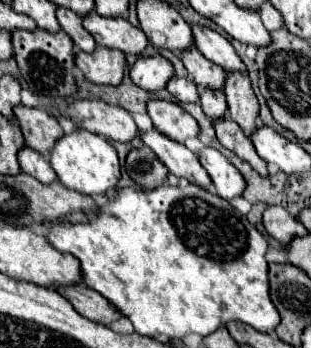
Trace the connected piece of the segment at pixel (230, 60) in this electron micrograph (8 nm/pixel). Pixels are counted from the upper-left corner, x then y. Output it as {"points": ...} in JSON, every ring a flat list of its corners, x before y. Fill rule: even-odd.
{"points":[[191,27,193,29,193,37,195,37,195,45,197,49,215,65,223,67,227,73,247,73,245,63,241,61,241,57,235,53,231,41,211,29,205,27]]}

